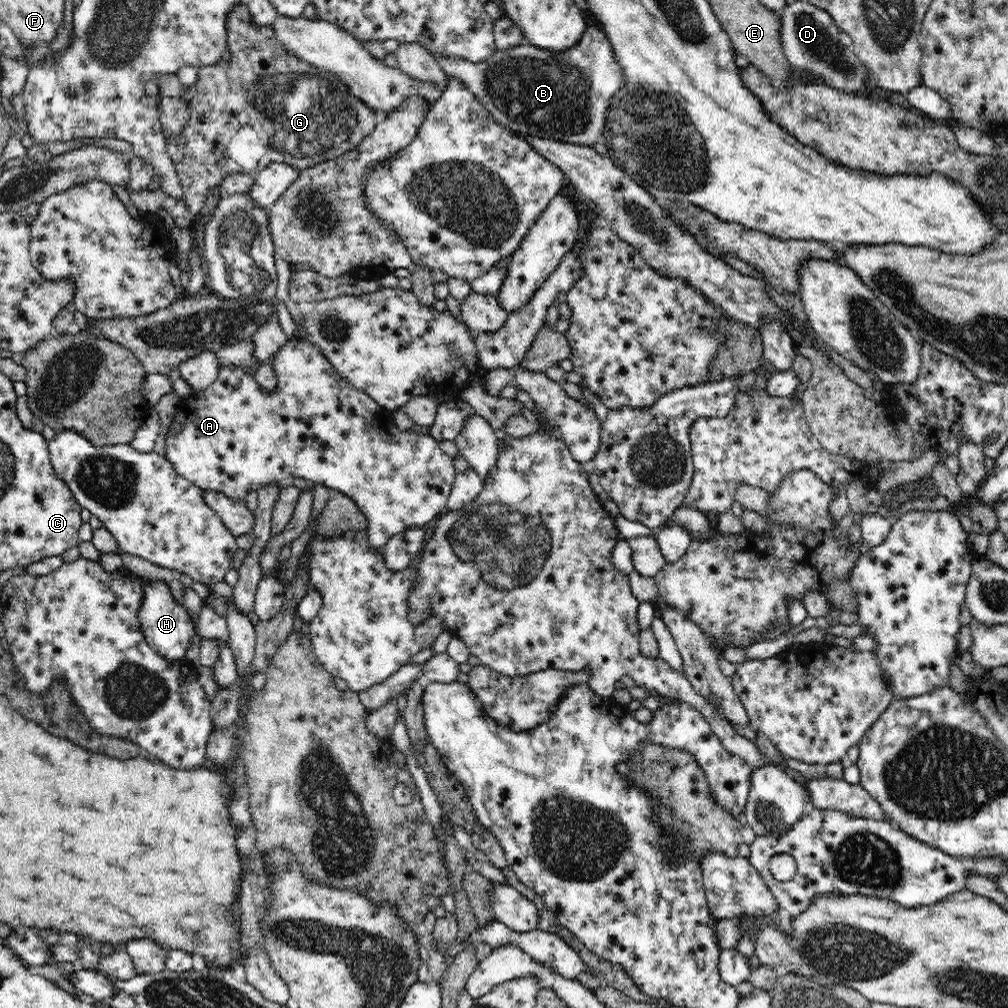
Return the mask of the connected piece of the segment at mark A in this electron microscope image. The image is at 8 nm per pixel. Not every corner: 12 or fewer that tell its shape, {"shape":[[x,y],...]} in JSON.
{"shape":[[312,343],[221,366],[165,457],[234,499],[354,498],[369,548],[446,512],[453,458]]}

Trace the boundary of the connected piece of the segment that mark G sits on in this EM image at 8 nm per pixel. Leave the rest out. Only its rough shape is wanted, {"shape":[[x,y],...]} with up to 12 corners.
{"shape":[[244,6],[166,135],[192,216],[229,174],[302,170],[378,124]]}

